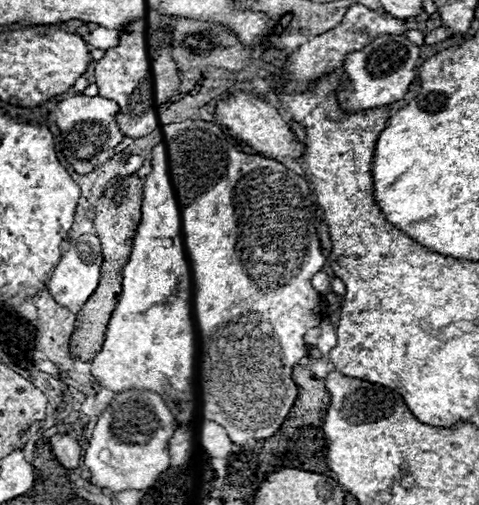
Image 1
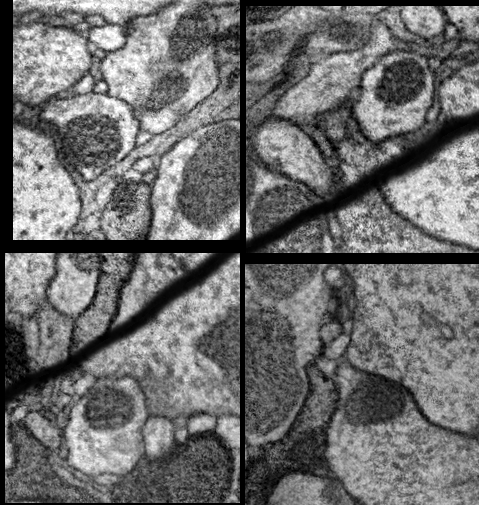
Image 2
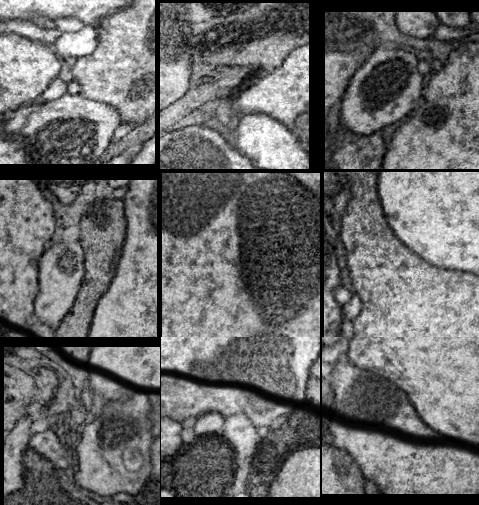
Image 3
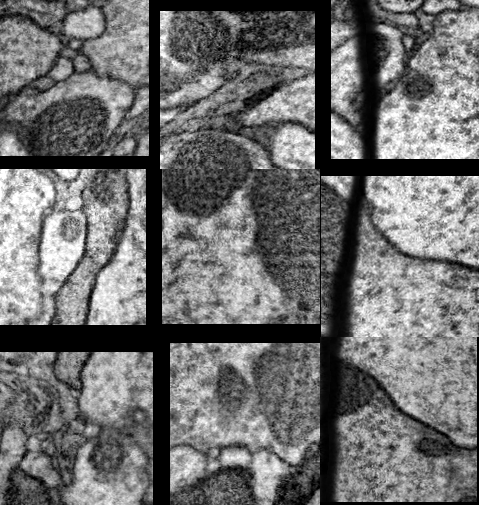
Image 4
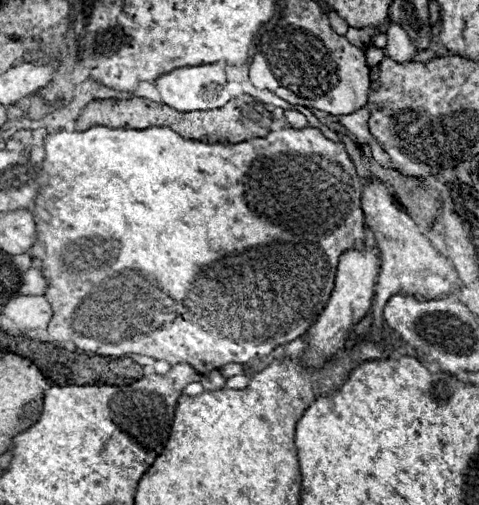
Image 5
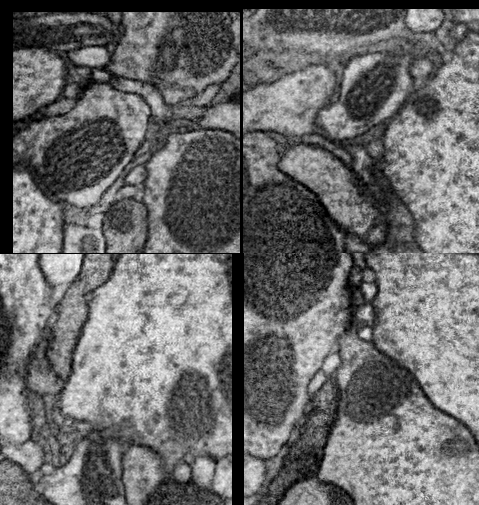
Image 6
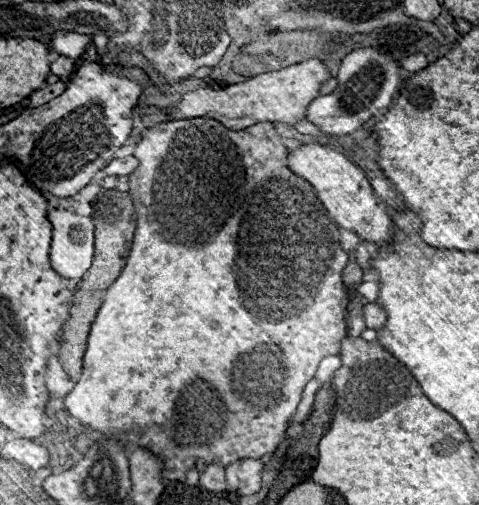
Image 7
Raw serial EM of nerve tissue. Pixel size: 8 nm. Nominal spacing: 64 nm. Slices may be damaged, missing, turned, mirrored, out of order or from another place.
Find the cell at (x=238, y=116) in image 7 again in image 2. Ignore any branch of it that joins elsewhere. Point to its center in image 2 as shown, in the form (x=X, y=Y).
(x=331, y=82)

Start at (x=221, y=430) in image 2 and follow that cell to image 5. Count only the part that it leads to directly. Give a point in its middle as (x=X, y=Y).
(x=27, y=314)

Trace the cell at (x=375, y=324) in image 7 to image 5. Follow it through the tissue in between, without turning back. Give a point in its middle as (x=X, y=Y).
(x=212, y=381)

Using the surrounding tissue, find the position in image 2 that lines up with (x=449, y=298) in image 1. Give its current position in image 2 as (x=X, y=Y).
(x=454, y=295)

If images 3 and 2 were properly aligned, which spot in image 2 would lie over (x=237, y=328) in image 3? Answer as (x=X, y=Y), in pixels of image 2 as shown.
(x=234, y=294)

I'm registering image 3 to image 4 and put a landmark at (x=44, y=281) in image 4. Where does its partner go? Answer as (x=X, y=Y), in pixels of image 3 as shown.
(x=43, y=316)

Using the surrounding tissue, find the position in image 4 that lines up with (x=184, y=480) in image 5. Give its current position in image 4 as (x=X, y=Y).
(x=415, y=364)

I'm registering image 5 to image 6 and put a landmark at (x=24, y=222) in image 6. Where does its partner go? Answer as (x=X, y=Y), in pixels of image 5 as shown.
(x=218, y=22)

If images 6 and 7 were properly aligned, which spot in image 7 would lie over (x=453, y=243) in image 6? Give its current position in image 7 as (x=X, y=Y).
(x=450, y=234)

